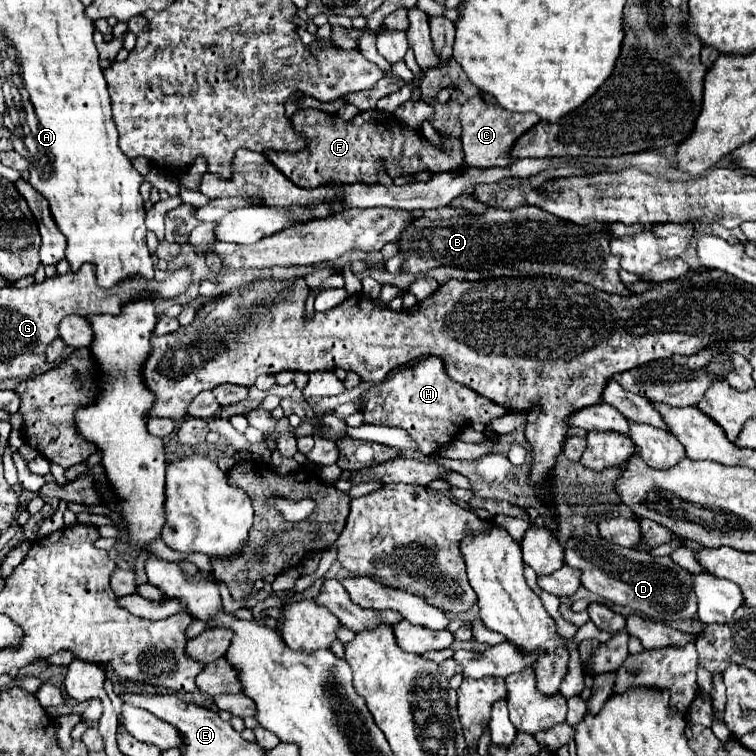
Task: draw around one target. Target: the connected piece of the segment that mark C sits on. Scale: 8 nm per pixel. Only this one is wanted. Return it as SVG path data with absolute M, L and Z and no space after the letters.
M475 94L461 108L461 142L465 152L465 162L469 166L509 166L515 160L509 156L515 140L525 134L531 126L535 126L541 118L537 114L517 114L499 106L499 102L491 94Z

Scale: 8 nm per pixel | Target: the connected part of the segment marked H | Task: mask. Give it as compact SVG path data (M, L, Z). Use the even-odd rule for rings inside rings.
M427 356L417 360L417 364L401 368L395 376L371 386L361 396L361 412L365 424L397 426L407 430L407 434L417 442L417 450L425 456L435 452L435 446L449 444L455 440L461 424L465 422L483 422L489 424L491 418L503 416L507 410L467 386L453 382L443 368L441 358Z

